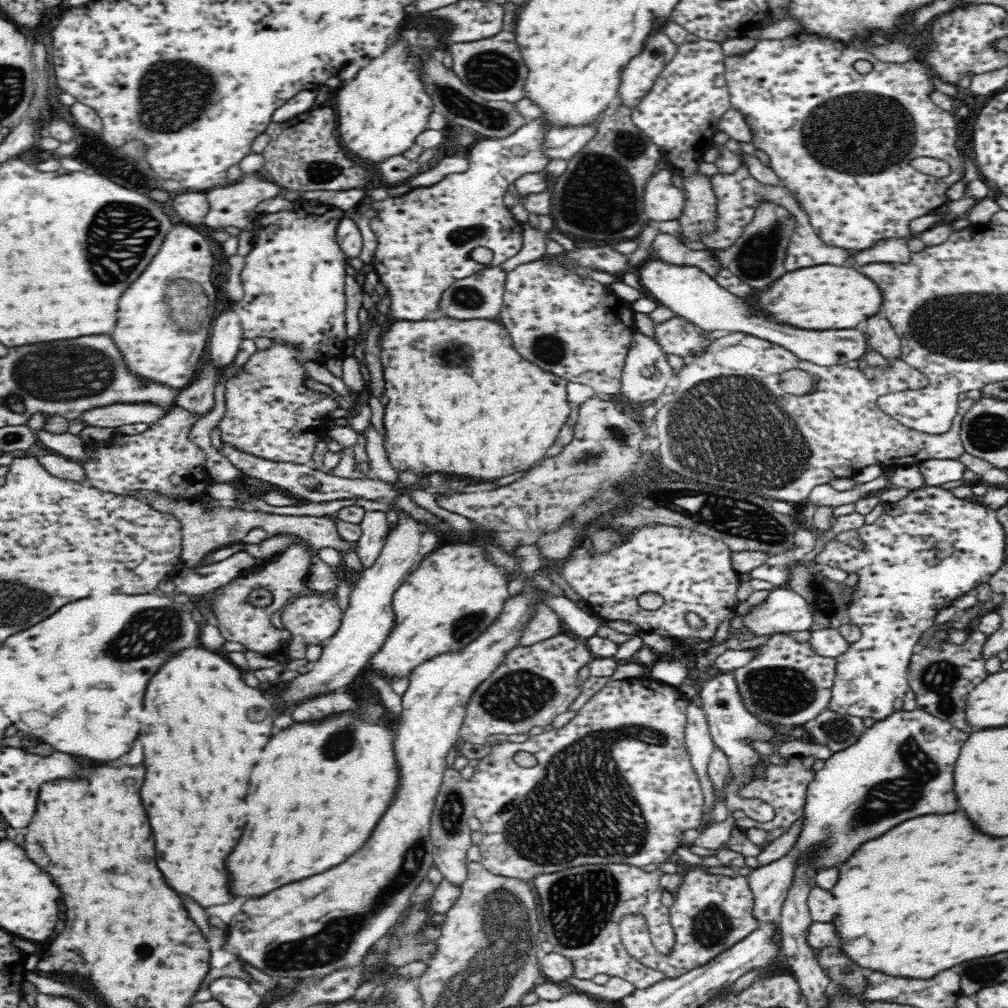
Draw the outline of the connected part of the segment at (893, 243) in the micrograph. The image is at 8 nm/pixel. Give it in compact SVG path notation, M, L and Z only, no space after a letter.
M900 238L900 240L882 240L878 244L874 244L874 248L868 248L864 252L858 252L854 256L854 262L858 266L870 264L870 262L890 262L908 264L913 253L907 247L908 238Z

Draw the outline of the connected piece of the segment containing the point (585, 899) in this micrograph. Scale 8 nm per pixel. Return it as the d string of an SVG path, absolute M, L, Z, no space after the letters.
M590 864L534 878L534 886L540 896L541 930L554 946L553 952L565 956L572 963L574 977L592 980L596 974L620 976L632 982L636 989L648 988L666 977L663 972L652 970L628 955L618 926L624 915L640 912L649 924L654 947L661 954L672 952L676 941L669 921L669 908L660 901L665 891L660 887L663 874L655 867L645 869L629 864Z

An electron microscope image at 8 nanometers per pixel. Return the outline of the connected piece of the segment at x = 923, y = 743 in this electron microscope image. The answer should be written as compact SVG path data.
M918 707L914 710L896 709L891 715L875 720L872 726L860 734L854 744L833 753L826 759L824 767L816 771L814 780L808 785L805 794L804 820L800 826L798 840L786 854L769 864L750 867L741 853L730 849L717 853L723 865L734 869L748 868L750 871L748 883L754 895L754 915L758 922L780 922L782 905L797 880L798 862L802 860L807 862L808 885L817 887L815 876L819 870L846 864L864 842L882 836L896 824L932 812L958 810L960 802L956 800L954 788L954 764L968 735L969 733L956 728L951 722L942 720L924 709Z

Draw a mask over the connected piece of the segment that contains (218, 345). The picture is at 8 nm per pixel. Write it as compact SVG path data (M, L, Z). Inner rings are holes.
M231 307L223 310L210 328L209 355L220 368L230 367L244 337L240 316Z

